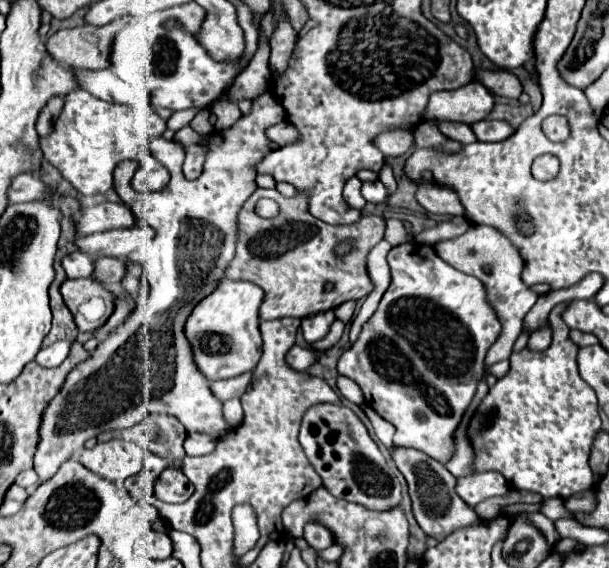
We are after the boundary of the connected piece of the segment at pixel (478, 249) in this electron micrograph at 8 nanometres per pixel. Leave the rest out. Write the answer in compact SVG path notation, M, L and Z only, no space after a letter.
M471 224L469 230L459 238L439 242L437 254L439 254L439 258L443 258L447 264L457 268L459 272L475 276L485 286L487 302L495 310L495 314L501 322L501 332L485 356L485 370L489 370L493 364L511 356L511 348L513 348L517 336L521 334L523 316L531 310L531 306L537 300L537 294L531 292L529 286L525 286L525 282L521 280L521 258L519 258L521 254L509 242L509 238L505 238L497 228L481 226L481 224Z

